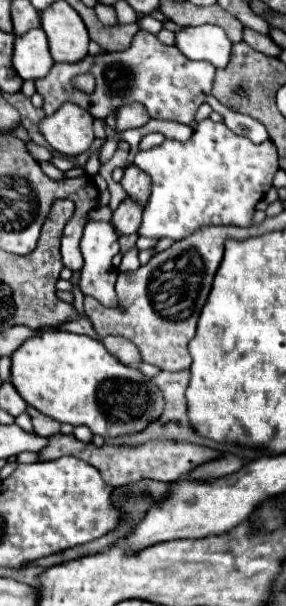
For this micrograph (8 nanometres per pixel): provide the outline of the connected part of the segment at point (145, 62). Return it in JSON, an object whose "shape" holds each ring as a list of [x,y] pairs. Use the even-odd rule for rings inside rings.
{"shape":[[[139,30],[127,50],[87,56],[79,64],[55,64],[45,78],[35,80],[35,88],[45,98],[43,110],[47,116],[51,116],[63,102],[79,104],[81,108],[89,110],[93,118],[105,118],[109,112],[119,110],[123,104],[141,102],[149,110],[151,118],[193,124],[197,108],[211,94],[213,78],[213,64],[191,62],[175,46],[159,44],[153,34]],[[85,72],[91,72],[95,78],[95,90],[91,94],[81,92],[71,84],[75,76]]]}

